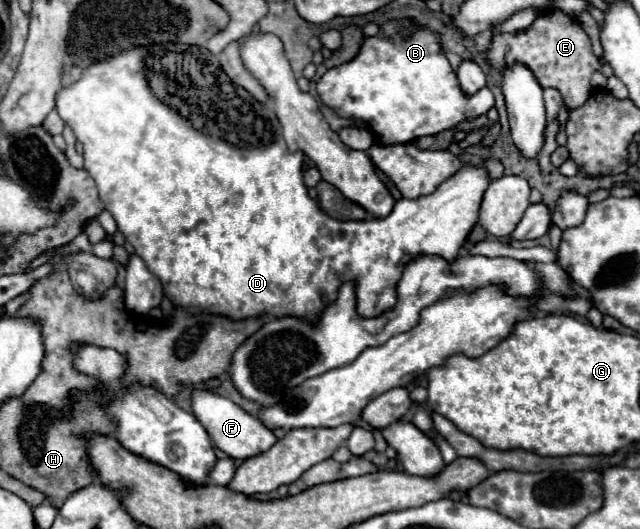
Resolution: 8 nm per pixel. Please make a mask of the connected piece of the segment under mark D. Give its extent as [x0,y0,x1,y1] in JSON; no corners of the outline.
[56,45,490,321]

